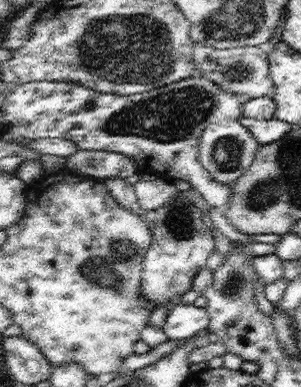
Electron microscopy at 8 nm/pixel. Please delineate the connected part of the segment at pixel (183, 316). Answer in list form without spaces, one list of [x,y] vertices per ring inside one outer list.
[[[180,303],[172,308],[164,331],[171,339],[192,339],[200,331],[210,328],[211,319],[207,308]]]

